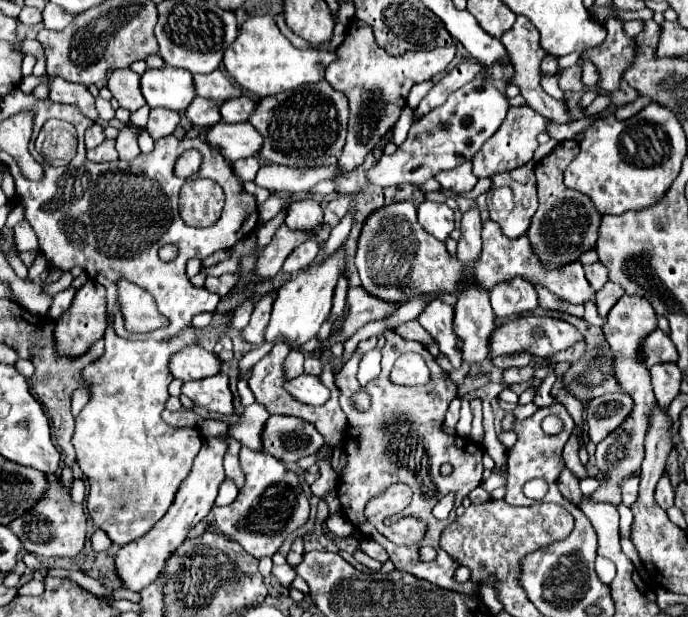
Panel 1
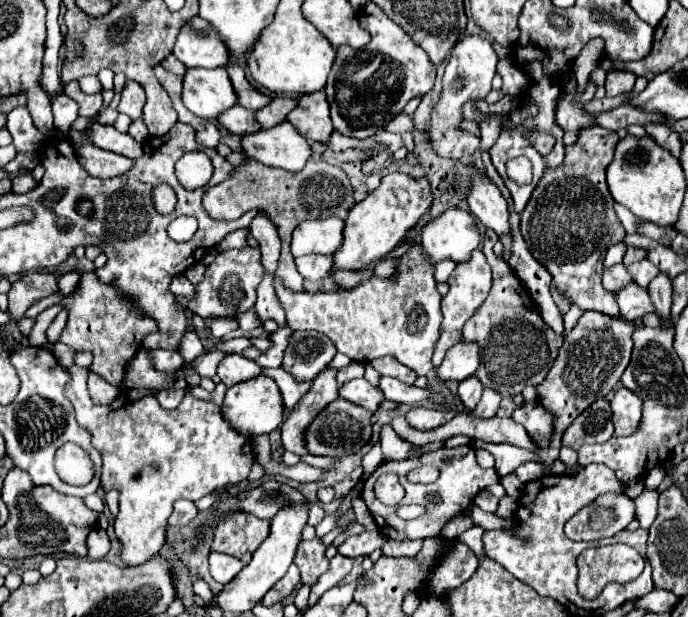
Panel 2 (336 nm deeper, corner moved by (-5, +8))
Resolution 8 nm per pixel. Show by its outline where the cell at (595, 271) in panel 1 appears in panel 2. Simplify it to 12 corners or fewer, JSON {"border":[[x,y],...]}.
{"border":[[624,265],[604,267],[602,285],[616,291],[630,283]]}

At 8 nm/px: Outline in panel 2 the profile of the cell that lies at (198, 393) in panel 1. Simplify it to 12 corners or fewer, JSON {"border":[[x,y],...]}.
{"border":[[264,375],[236,383],[222,403],[242,435],[282,423],[282,395]]}

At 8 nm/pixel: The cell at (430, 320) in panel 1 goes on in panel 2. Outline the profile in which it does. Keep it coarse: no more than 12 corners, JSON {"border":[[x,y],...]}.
{"border":[[480,249],[458,263],[442,297],[434,367],[462,339],[462,325],[492,285]]}

